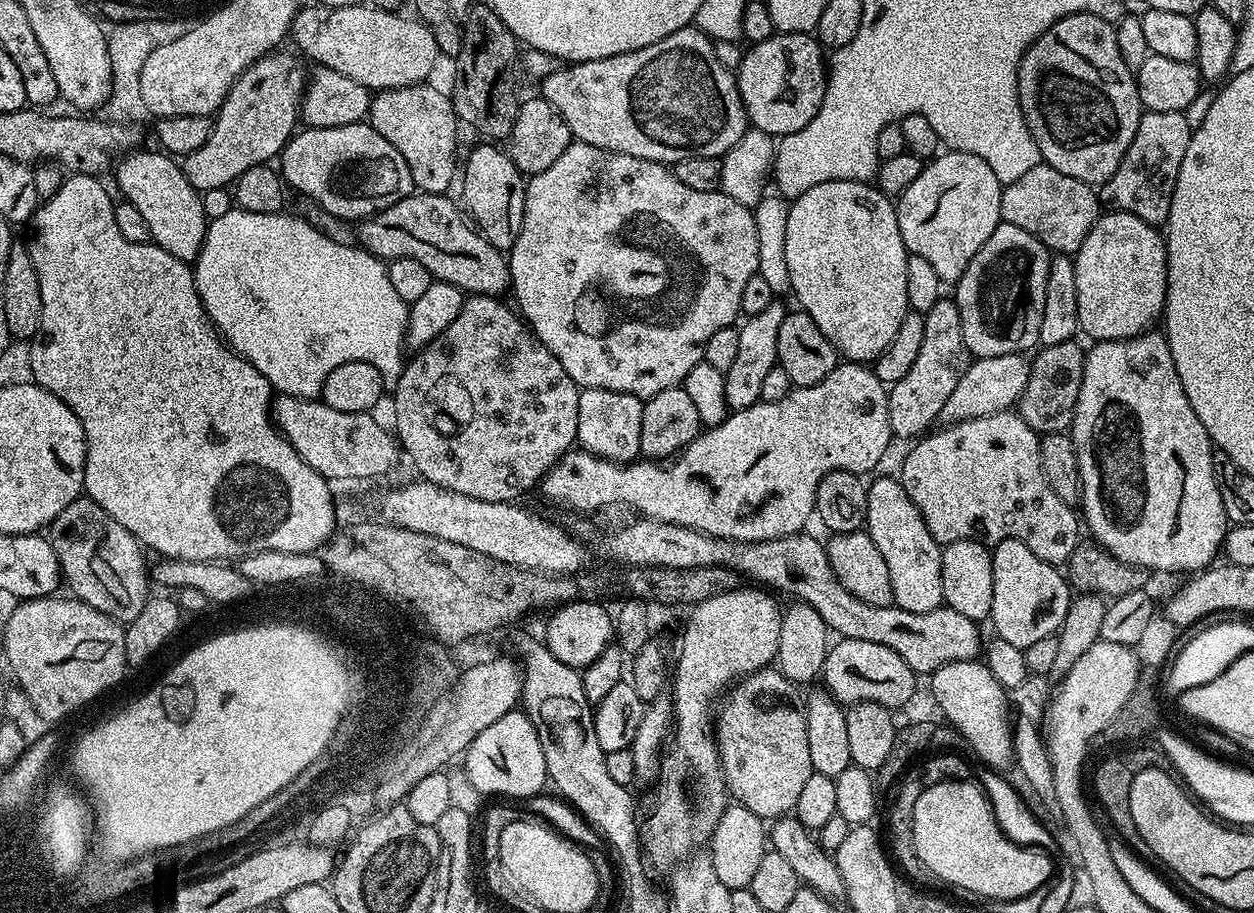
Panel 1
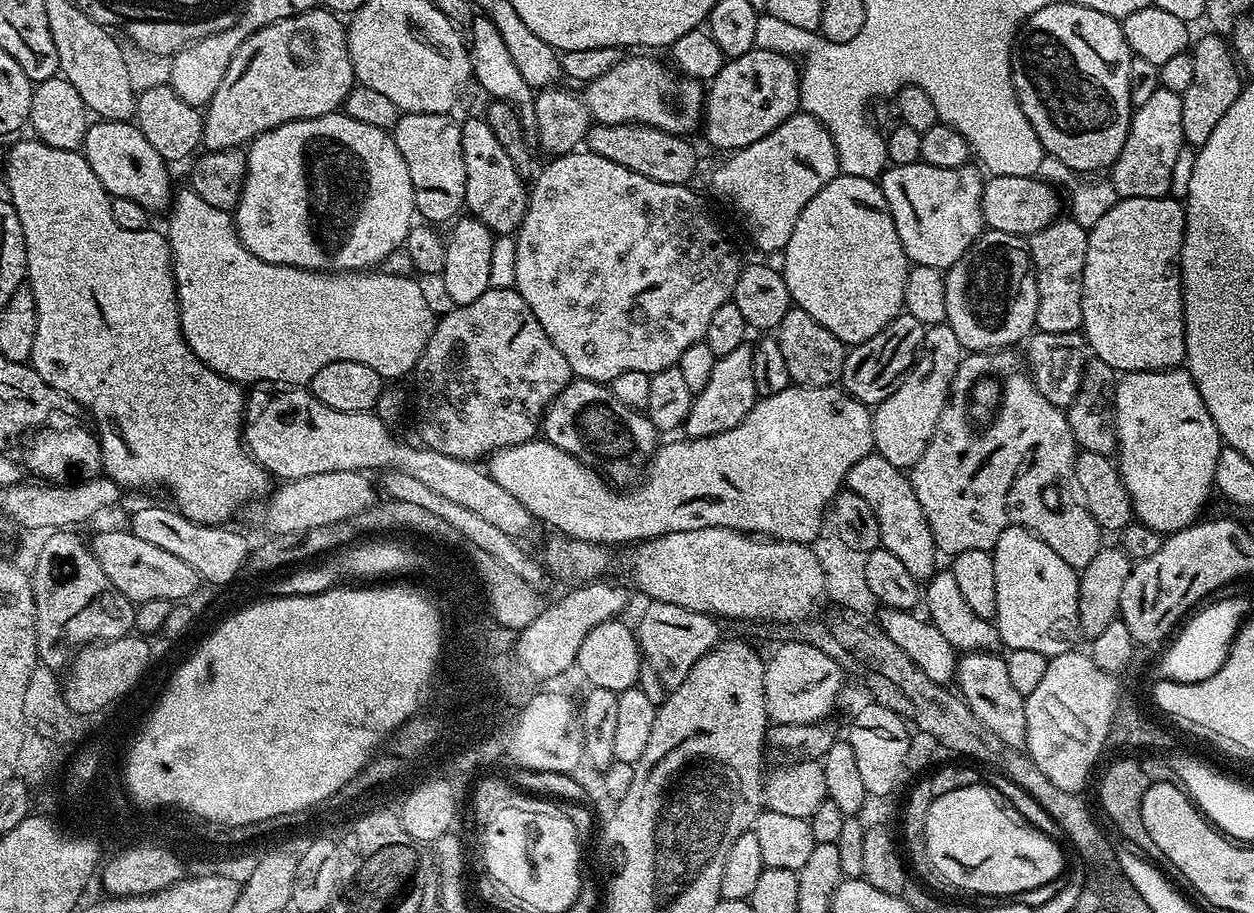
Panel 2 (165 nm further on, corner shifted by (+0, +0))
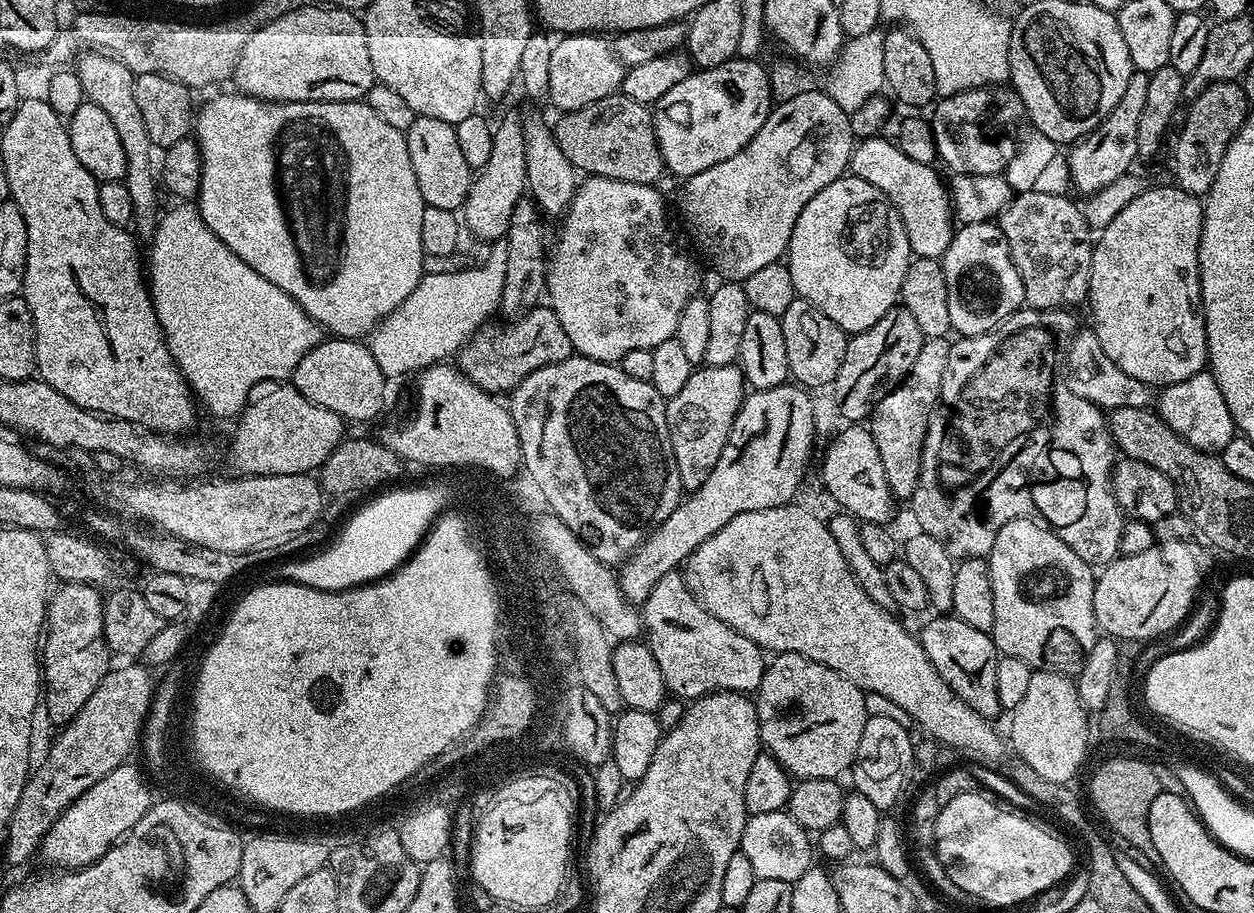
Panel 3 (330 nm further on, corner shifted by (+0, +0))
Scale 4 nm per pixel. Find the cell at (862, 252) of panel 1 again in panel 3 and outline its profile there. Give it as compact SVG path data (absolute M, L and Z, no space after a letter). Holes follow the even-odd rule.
M851 174L830 182L830 186L818 190L818 194L806 202L802 214L798 214L798 222L794 222L786 253L797 297L822 310L830 322L849 334L870 330L886 310L897 307L902 278L906 278L906 270L913 259L910 238L906 238L904 223L891 202L883 192L870 186L870 182Z

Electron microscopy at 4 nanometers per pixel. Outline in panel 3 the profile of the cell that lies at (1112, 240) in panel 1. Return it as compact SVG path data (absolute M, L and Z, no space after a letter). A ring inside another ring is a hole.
M1148 186L1124 209L1119 210L1118 216L1095 237L1086 301L1087 307L1092 307L1090 327L1098 334L1098 342L1102 342L1102 350L1106 350L1110 362L1126 370L1130 378L1138 378L1138 382L1167 386L1205 371L1208 347L1200 302L1198 266L1203 221L1201 197L1191 196L1186 190L1175 186Z

